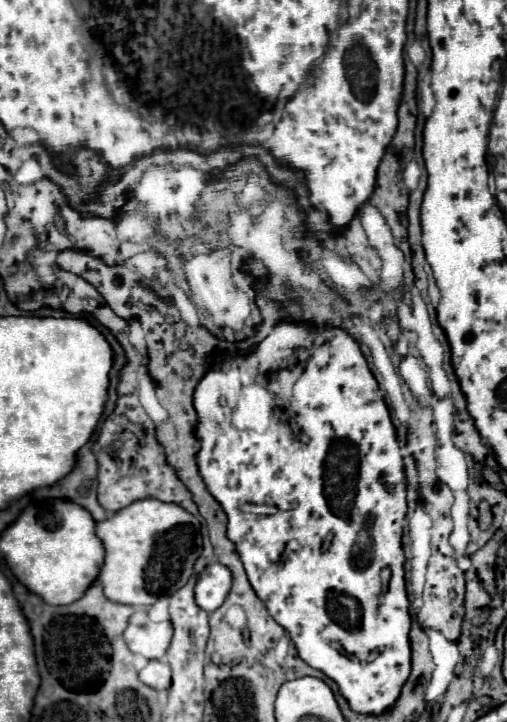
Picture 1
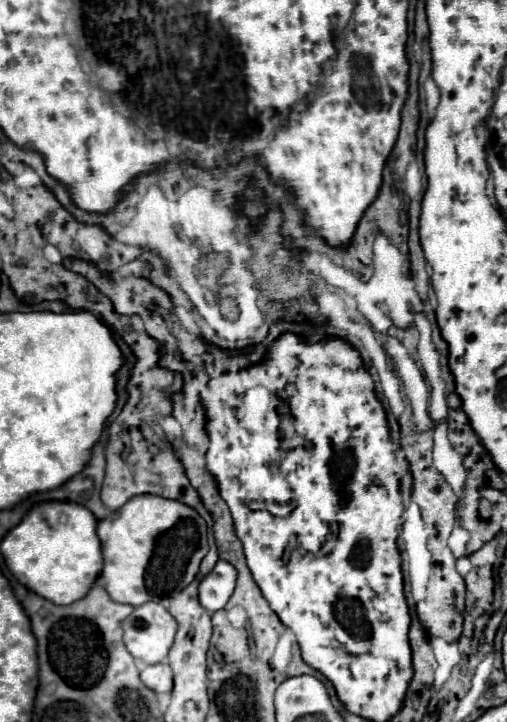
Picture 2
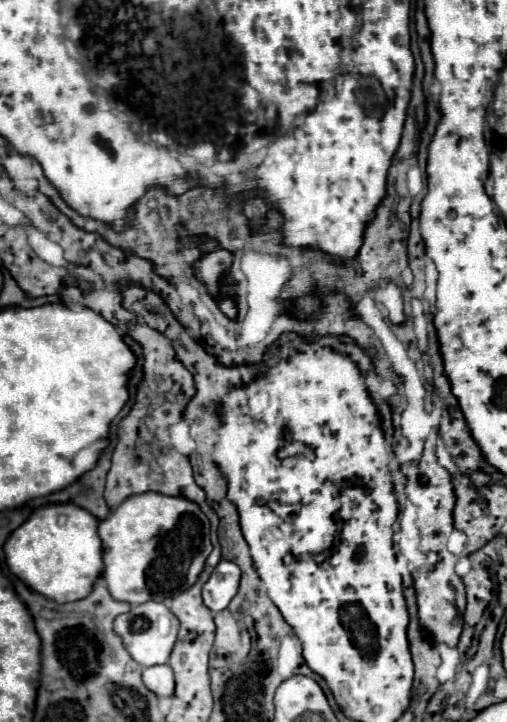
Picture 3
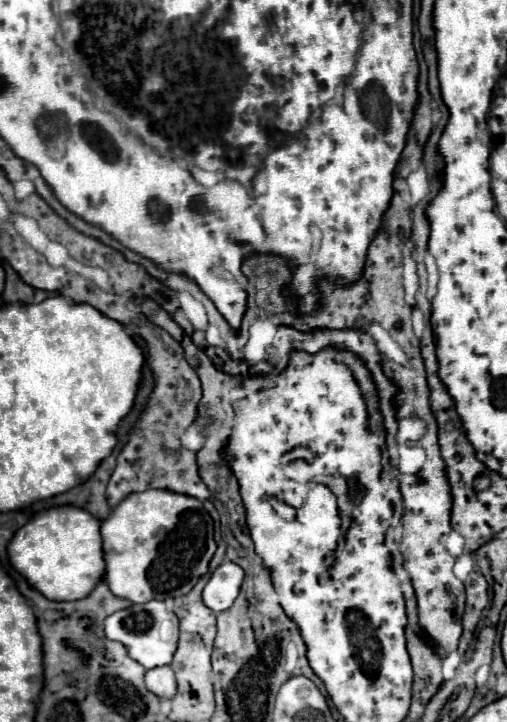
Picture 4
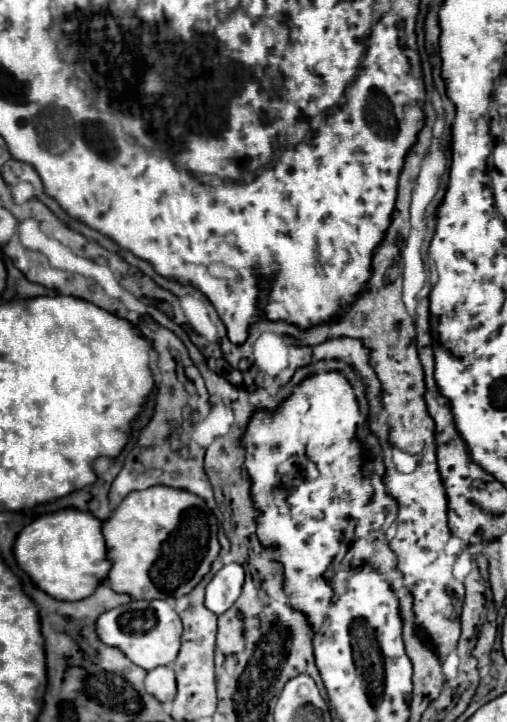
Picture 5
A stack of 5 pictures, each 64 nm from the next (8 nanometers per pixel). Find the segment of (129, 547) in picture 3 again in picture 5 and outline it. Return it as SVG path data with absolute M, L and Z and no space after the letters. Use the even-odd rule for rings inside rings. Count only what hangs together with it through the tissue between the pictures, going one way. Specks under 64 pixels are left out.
M152 486L130 492L102 524L112 568L110 586L134 600L180 598L210 572L220 552L218 520L206 502L180 488Z

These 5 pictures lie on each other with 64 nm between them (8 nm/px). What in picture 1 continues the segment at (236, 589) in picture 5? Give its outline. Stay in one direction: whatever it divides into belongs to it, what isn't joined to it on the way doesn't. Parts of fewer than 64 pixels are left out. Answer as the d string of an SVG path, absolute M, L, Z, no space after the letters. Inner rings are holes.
M214 562L198 576L194 588L196 604L206 612L214 612L224 604L230 588L232 588L232 572L224 564Z

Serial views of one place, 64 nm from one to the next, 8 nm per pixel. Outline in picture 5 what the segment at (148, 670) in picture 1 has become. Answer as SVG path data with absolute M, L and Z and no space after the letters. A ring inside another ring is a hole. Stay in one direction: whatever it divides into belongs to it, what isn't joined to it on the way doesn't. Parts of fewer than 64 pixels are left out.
M158 666L146 676L148 694L156 696L160 702L170 702L176 698L176 678L170 666Z

